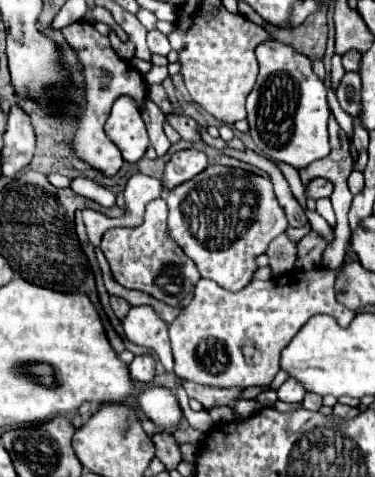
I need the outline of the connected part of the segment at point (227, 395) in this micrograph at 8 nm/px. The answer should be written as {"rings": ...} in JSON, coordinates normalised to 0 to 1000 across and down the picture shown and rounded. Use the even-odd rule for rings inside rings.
{"rings":[[[485,799],[485,811],[496,816],[501,832],[528,836],[544,857],[576,853],[576,849],[608,849],[619,836],[635,832],[640,816],[587,816],[587,811],[549,811],[549,807],[528,807],[512,799]]]}

